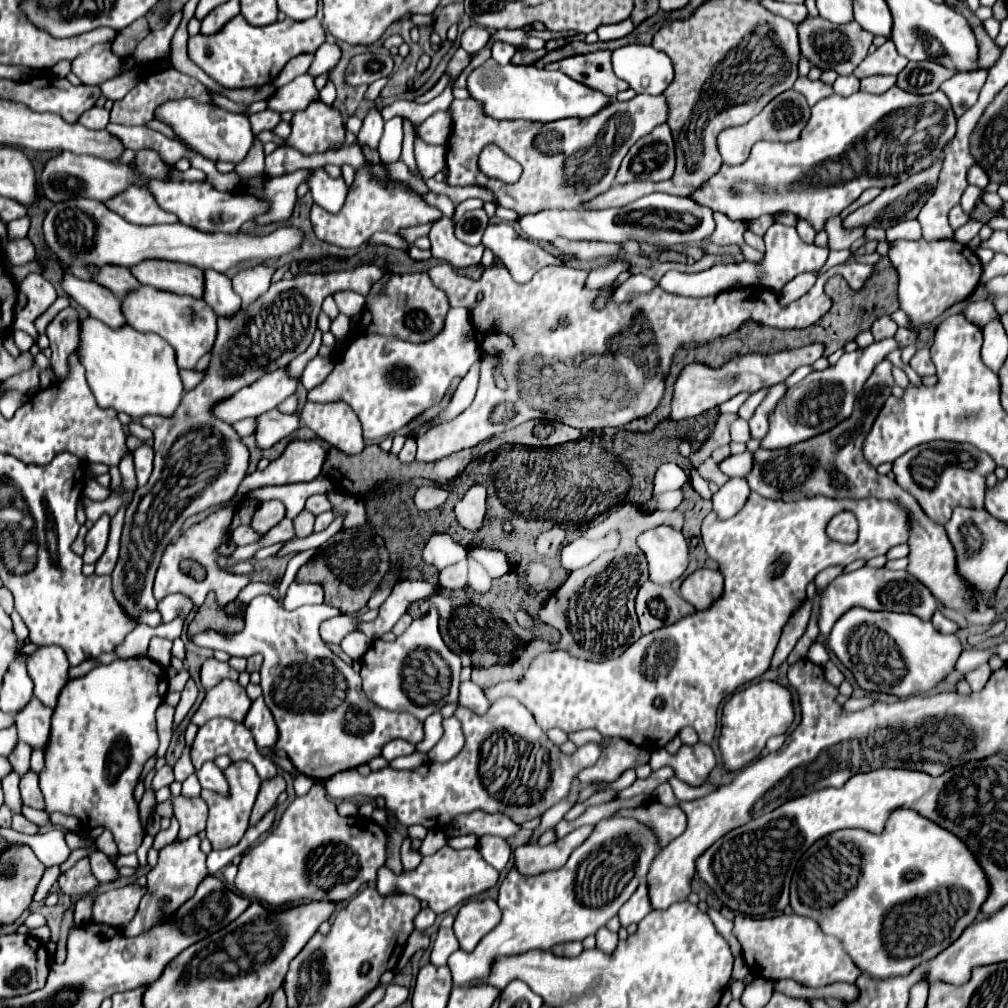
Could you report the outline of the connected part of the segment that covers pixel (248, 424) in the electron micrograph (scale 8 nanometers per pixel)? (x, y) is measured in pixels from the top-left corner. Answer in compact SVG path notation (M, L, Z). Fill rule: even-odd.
M246 418L246 420L240 420L238 424L234 424L234 430L240 436L254 436L254 424L256 424L256 418Z

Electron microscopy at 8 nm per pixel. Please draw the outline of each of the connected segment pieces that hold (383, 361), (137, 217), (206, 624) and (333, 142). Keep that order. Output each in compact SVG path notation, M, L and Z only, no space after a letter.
M452 308L444 328L444 332L424 344L386 338L382 334L352 336L348 350L342 352L342 360L336 360L332 374L322 386L308 392L308 400L314 404L344 400L360 418L366 444L376 444L416 420L428 408L438 406L452 378L464 376L480 358L466 308Z
M130 186L120 196L106 202L110 210L120 214L130 224L174 224L178 218L170 212L164 212L154 198L140 186Z
M214 593L206 596L206 602L198 609L196 618L190 622L188 626L188 638L192 640L192 636L206 632L206 630L216 630L216 632L224 632L224 634L236 634L244 628L244 612L246 612L246 604L242 604L242 608L228 616L226 614L226 606L218 608L218 604L214 604Z
M316 100L314 104L310 104L310 108L298 110L292 116L292 134L284 140L286 146L296 148L298 152L310 156L316 152L328 152L328 150L336 150L336 146L344 146L344 120L342 114L334 108L324 104L322 100Z

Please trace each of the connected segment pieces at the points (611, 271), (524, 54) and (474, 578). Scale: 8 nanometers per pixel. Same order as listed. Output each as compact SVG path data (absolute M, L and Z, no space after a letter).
M614 262L610 266L604 266L604 268L598 268L596 272L590 272L588 274L588 282L586 282L586 288L602 288L606 286L608 282L612 282L620 272L628 270L628 264L626 262Z
M545 48L537 50L537 51L517 51L515 55L511 59L511 63L514 65L529 65L533 64L540 58L542 58L546 54L547 50Z
M468 558L468 583L476 592L486 594L492 588L492 578L485 569L477 569L477 562Z

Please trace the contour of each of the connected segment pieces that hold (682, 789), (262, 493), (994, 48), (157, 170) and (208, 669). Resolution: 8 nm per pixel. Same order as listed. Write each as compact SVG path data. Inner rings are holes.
M676 776L672 777L668 782L673 788L678 800L694 800L694 798L702 798L702 796L708 796L708 794L714 790L714 784L712 784L712 782L706 782L706 784L700 786L700 788L692 788L692 786L688 786L688 784L682 784Z
M286 484L286 486L268 486L260 488L252 494L252 498L266 498L266 500L280 500L286 506L286 516L296 518L304 510L304 502L310 494L304 494L302 484Z
M958 2L954 10L960 12L960 14L970 22L970 26L972 26L972 30L974 30L974 34L976 34L978 48L980 48L980 60L978 60L980 68L986 68L986 70L992 68L992 66L998 62L998 56L1002 56L1002 48L986 34L982 22L970 12L970 8L968 8L964 2Z
M140 150L140 152L136 152L136 164L140 164L140 168L144 170L144 174L148 178L168 180L166 178L168 166L160 160L160 156L156 152L152 152L152 150Z
M208 658L204 664L202 664L202 674L200 674L200 682L202 686L208 690L216 684L220 684L224 678L230 678L230 680L238 680L238 672L228 664L228 662L220 662L216 658Z

